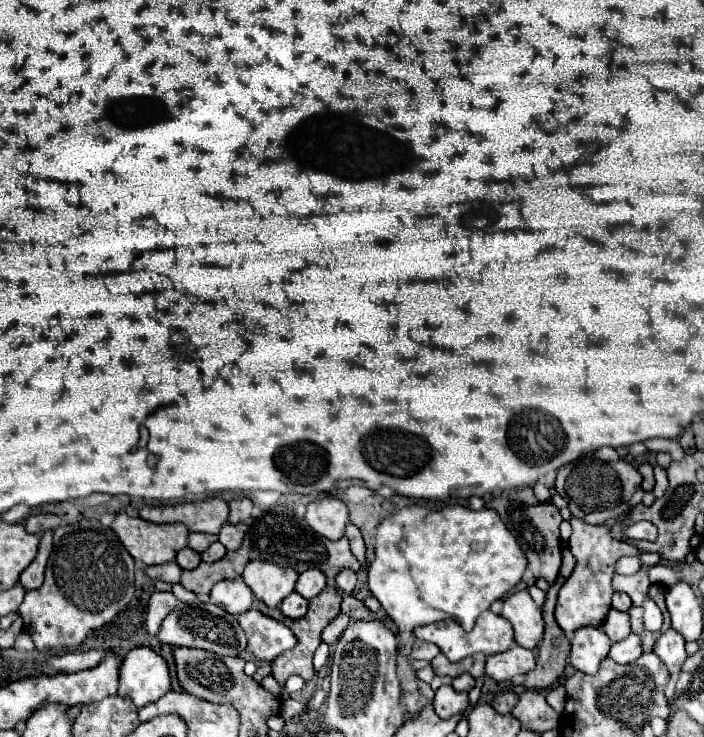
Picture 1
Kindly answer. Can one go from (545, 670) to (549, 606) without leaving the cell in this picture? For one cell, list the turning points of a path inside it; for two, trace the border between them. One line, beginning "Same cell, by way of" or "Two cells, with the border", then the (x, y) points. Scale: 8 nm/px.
Same cell, by way of (548, 638)

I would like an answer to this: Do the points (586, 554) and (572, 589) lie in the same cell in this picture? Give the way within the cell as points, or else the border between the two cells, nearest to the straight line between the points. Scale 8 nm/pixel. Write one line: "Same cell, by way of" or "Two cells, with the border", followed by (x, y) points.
Same cell, by way of (580, 572)

